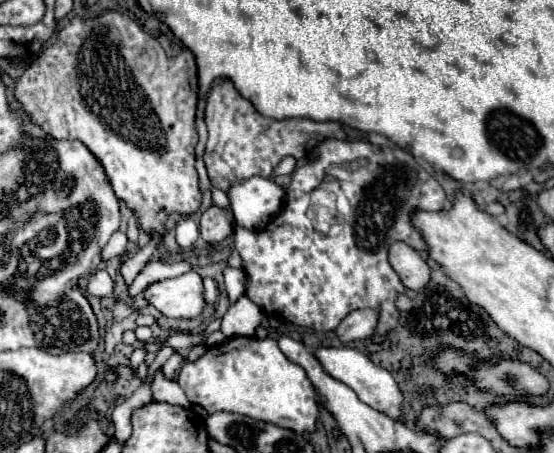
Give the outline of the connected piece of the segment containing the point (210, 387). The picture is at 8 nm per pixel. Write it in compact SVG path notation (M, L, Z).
M231 338L227 340L227 344L221 346L213 346L209 348L199 360L195 362L187 362L183 364L181 372L179 372L179 386L185 390L187 398L191 404L203 406L207 412L235 412L235 414L243 414L261 422L269 422L293 432L313 432L315 424L319 420L319 404L317 404L317 392L311 384L311 380L307 378L305 370L297 364L293 364L291 360L285 358L285 354L279 350L277 340L273 338Z

